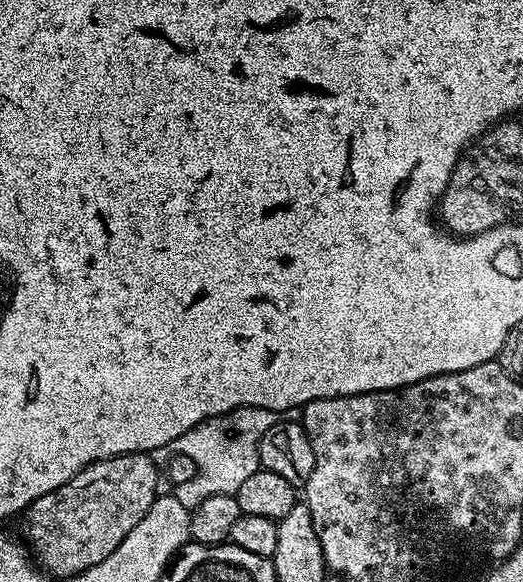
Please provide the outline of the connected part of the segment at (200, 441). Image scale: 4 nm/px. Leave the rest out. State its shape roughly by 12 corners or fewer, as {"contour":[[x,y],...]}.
{"contour":[[244,407],[184,431],[174,453],[198,475],[177,486],[193,511],[237,494],[260,467],[271,409]]}

